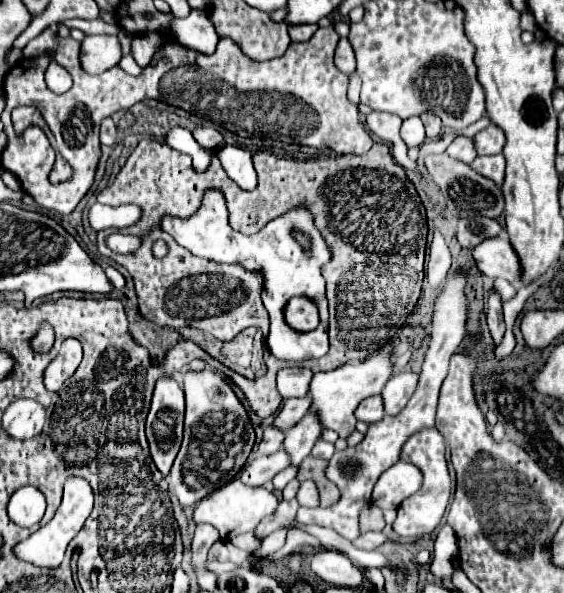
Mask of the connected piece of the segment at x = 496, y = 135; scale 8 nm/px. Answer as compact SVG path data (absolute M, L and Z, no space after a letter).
M489 125L473 137L473 143L477 155L497 155L505 145L505 135L501 133L501 129L495 129L495 125Z

